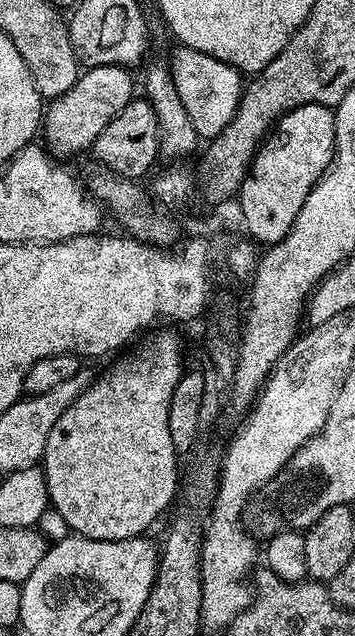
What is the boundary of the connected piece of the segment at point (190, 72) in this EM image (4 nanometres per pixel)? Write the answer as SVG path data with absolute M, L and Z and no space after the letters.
M183 46L177 49L176 57L170 61L172 81L178 90L178 98L182 98L182 106L186 106L186 114L190 114L190 122L197 137L222 134L230 118L236 116L236 108L240 104L242 73L229 64L220 63L210 54L202 54L198 50Z

